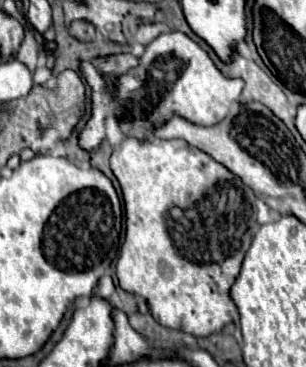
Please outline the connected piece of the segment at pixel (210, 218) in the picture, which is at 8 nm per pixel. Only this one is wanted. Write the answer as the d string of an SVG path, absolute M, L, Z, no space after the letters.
M124 139L118 147L118 151L114 149L112 157L110 157L110 167L112 167L112 173L114 177L118 179L120 187L122 187L122 195L124 195L124 209L126 209L126 239L122 243L122 249L120 249L120 257L118 257L118 263L116 263L116 277L118 277L118 283L124 291L128 293L136 293L140 297L146 299L148 307L150 307L150 313L152 317L168 327L168 329L178 329L178 331L184 331L184 333L190 333L190 335L196 335L196 337L206 337L210 333L218 333L222 331L224 325L228 325L232 319L238 319L238 309L230 297L230 285L234 285L236 277L238 277L238 269L242 267L242 257L246 253L246 249L250 249L250 241L252 241L252 225L254 225L254 231L258 227L256 223L256 195L252 193L250 187L246 187L234 173L230 173L224 165L220 165L218 161L214 161L208 153L188 145L186 141L182 139L172 139L172 141L156 141L156 143L150 143L150 141L144 141L140 143L138 139Z

